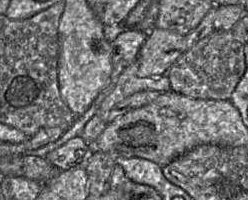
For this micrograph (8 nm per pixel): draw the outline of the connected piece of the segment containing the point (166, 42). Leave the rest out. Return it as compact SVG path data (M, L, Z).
M153 28L145 32L147 38L138 56L138 76L164 76L178 58L186 52L184 35L174 31Z

